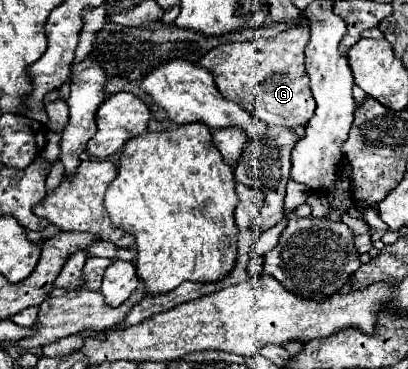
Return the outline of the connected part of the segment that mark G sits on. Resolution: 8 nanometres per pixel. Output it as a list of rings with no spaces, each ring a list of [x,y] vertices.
[[[293,27],[275,37],[259,37],[255,41],[225,43],[201,57],[199,67],[207,69],[219,93],[243,105],[251,115],[267,125],[297,127],[307,125],[315,113],[315,101],[309,89],[309,77],[303,65],[303,49],[309,41],[309,27]]]

